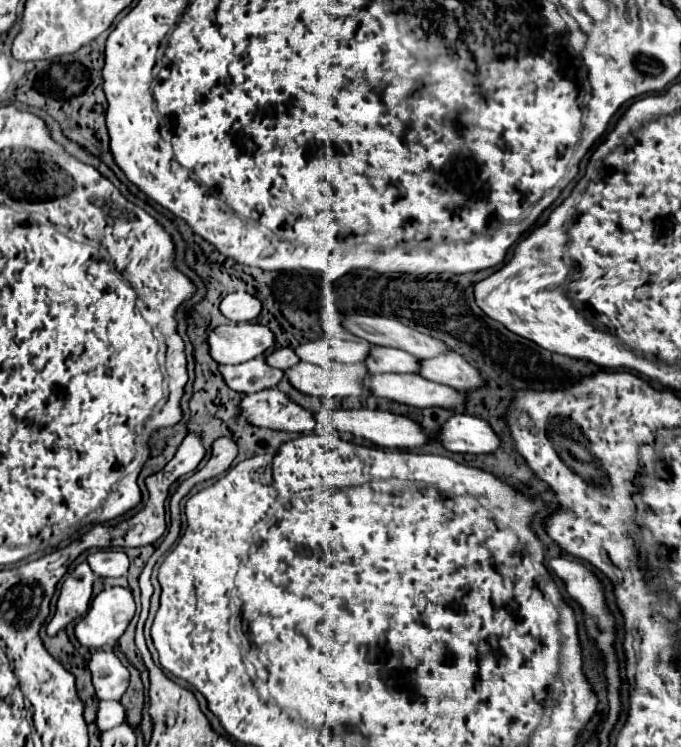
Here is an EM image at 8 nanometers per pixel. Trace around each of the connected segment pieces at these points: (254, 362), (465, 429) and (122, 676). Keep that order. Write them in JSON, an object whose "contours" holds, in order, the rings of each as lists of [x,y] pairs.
{"contours":[[[[264,357],[250,359],[240,365],[220,365],[226,385],[240,393],[256,393],[268,387],[276,387],[284,377],[284,371],[270,367]]],[[[454,413],[438,433],[438,439],[454,453],[494,453],[500,447],[500,437],[492,425],[480,417]]],[[[96,651],[90,659],[90,671],[100,699],[122,699],[130,685],[130,671],[112,651]]]]}

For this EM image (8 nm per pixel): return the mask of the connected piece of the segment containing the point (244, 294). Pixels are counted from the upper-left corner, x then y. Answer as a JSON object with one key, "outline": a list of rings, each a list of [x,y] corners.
{"outline":[[[234,291],[226,295],[224,301],[220,303],[220,311],[224,313],[224,317],[228,317],[234,323],[252,321],[254,317],[260,315],[260,309],[262,309],[260,299],[250,295],[248,291]]]}

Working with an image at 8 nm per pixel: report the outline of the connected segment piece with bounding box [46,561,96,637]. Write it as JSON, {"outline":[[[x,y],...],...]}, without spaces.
{"outline":[[[84,561],[64,581],[60,597],[58,597],[56,613],[52,615],[52,619],[50,619],[50,623],[46,627],[46,633],[50,637],[54,637],[60,629],[64,629],[66,625],[70,625],[72,621],[76,621],[78,617],[82,617],[88,611],[94,577],[96,577],[94,571]]]}

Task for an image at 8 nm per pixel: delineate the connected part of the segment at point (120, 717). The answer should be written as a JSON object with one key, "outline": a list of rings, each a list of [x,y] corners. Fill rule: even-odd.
{"outline":[[[100,701],[100,709],[98,709],[98,727],[100,727],[100,731],[120,727],[126,721],[128,721],[128,711],[120,701]]]}

